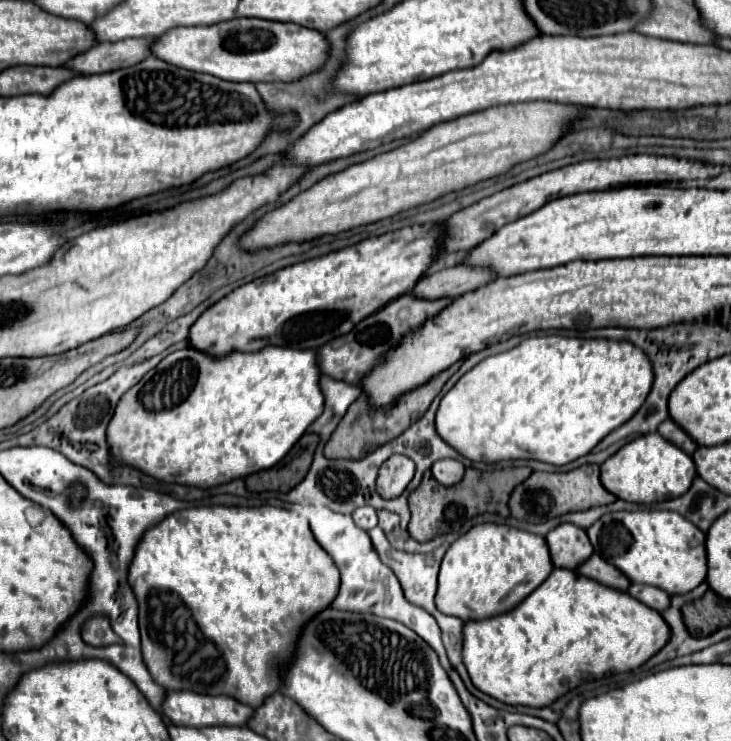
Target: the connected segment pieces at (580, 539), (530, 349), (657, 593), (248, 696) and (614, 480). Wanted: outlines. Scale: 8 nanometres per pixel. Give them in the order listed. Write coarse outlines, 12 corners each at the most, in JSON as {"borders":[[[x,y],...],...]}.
{"borders":[[[562,523],[546,535],[554,567],[576,569],[592,555],[582,527]],[[528,337],[442,397],[472,461],[566,465],[652,389],[630,341]],[[652,585],[628,587],[628,593],[644,605],[664,611],[670,595]],[[282,507],[148,527],[128,583],[164,689],[258,707],[340,573]],[[648,433],[600,465],[618,499],[684,495],[696,477],[688,453]]]}

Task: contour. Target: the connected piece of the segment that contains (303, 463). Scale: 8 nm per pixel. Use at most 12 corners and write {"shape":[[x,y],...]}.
{"shape":[[302,435],[276,467],[246,477],[254,491],[290,491],[306,477],[320,435]]}

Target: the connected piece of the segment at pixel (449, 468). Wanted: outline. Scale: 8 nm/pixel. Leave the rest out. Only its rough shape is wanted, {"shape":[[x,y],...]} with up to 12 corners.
{"shape":[[440,459],[432,475],[440,485],[456,485],[464,475],[458,459]]}

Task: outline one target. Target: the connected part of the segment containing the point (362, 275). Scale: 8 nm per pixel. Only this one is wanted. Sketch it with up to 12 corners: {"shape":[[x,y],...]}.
{"shape":[[446,223],[258,277],[206,309],[194,349],[320,349],[410,293]]}

